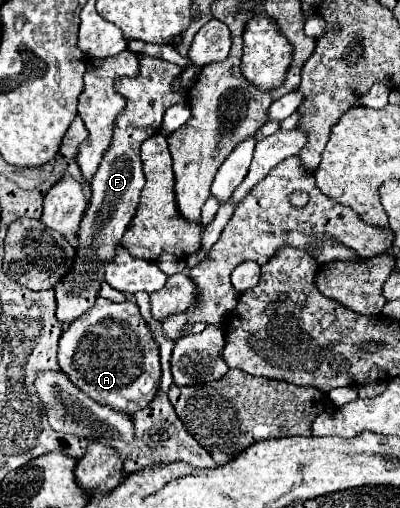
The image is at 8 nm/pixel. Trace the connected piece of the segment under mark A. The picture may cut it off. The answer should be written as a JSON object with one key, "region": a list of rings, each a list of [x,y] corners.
{"region":[[[97,297],[95,305],[63,331],[57,359],[61,371],[75,387],[119,413],[145,409],[159,389],[159,345],[133,301],[113,303]]]}

